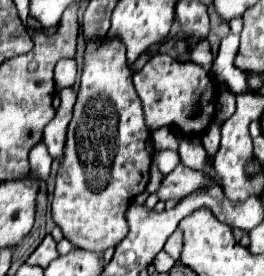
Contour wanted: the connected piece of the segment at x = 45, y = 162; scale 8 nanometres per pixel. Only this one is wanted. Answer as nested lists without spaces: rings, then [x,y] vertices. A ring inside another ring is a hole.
[[[39,142],[31,152],[29,152],[29,166],[31,166],[31,174],[35,174],[39,180],[47,180],[49,172],[51,172],[51,164],[53,158],[47,152],[47,146],[43,142]]]

